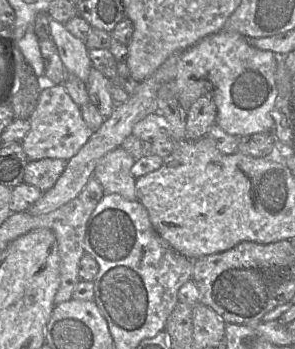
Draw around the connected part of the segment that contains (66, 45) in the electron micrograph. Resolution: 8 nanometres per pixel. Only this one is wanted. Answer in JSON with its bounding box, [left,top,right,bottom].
[49,17,92,82]

